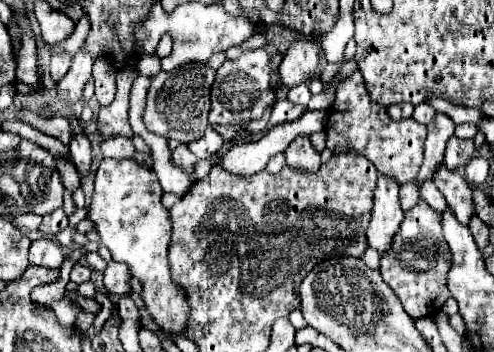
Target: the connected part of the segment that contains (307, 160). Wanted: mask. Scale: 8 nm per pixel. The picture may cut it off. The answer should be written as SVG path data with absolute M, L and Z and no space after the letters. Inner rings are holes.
M298 136L286 148L286 164L300 168L300 170L318 170L320 166L320 152L310 144L308 136Z

